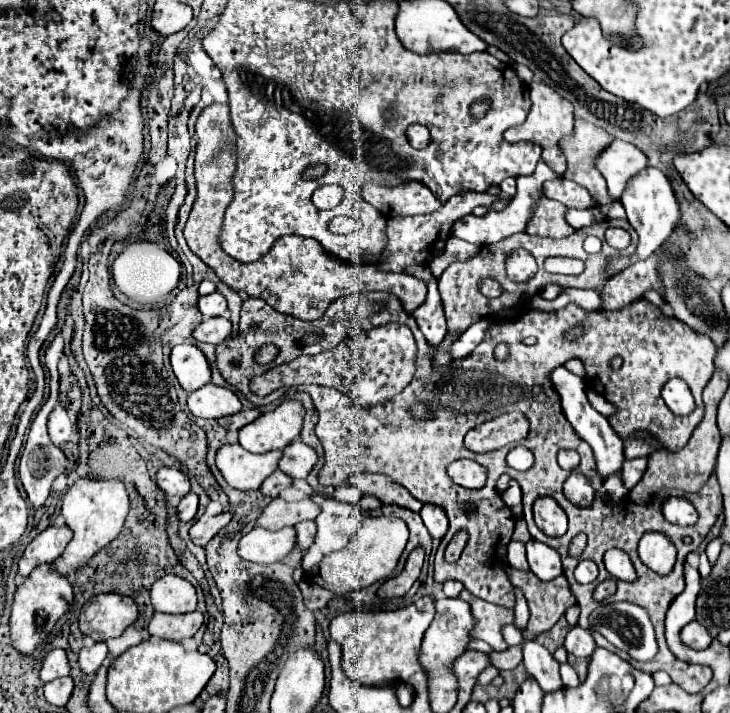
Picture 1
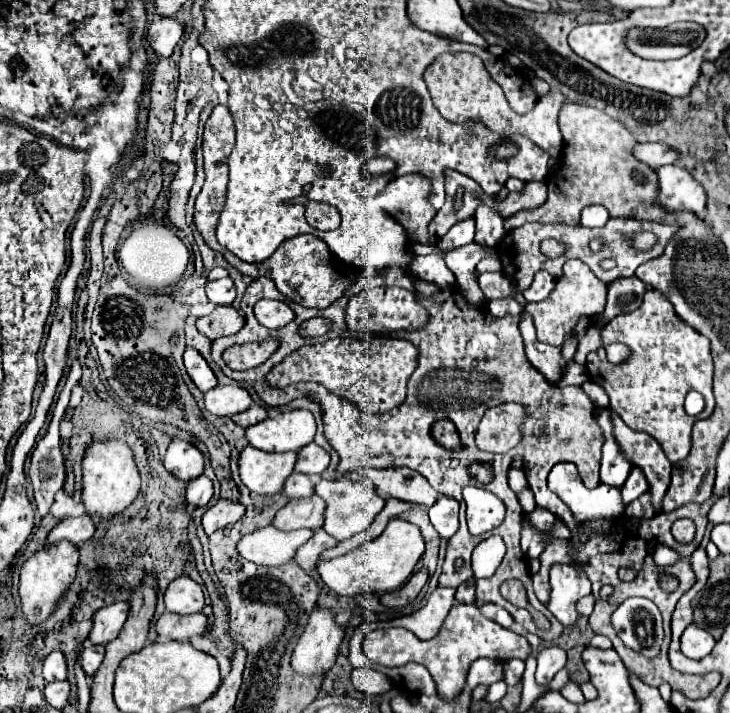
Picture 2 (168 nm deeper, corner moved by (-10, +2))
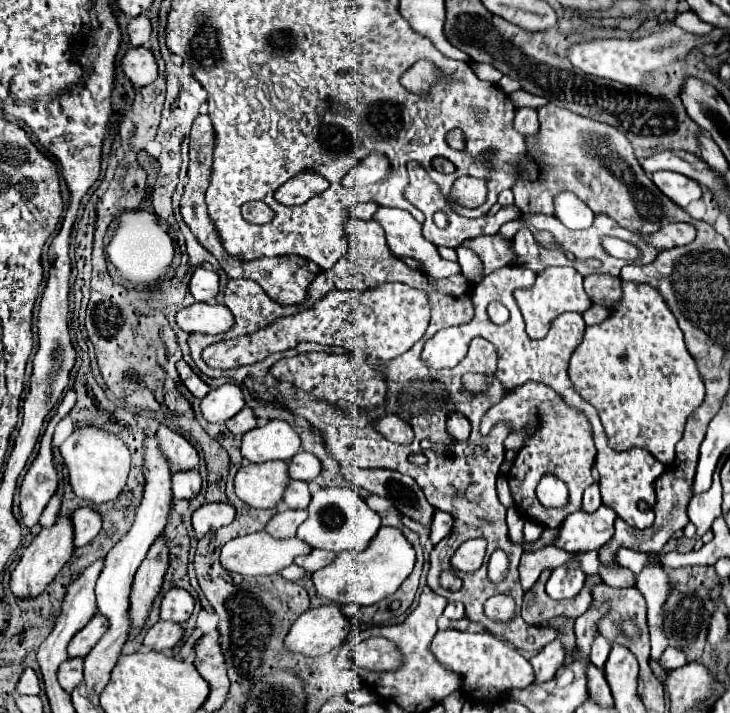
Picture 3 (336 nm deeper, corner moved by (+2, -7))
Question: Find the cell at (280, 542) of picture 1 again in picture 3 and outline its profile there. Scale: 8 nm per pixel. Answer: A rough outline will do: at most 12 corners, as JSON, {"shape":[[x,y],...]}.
{"shape":[[254,532],[230,540],[220,562],[248,576],[278,574],[312,548]]}

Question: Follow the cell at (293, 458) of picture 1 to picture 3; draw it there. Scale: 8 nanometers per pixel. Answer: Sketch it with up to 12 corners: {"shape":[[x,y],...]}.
{"shape":[[300,450],[288,462],[292,480],[310,482],[320,474],[320,460]]}

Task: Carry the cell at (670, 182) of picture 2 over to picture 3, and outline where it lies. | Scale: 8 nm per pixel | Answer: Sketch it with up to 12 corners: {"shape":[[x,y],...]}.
{"shape":[[678,172],[652,180],[680,208],[702,196],[700,184]]}

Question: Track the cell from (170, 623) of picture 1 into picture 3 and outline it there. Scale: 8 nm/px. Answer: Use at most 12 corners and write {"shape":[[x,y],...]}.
{"shape":[[158,620],[144,644],[158,652],[180,642],[180,624]]}

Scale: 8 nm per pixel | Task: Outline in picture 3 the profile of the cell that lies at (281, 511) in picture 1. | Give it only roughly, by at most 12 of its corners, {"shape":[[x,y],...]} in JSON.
{"shape":[[282,510],[268,524],[274,538],[296,536],[308,510]]}

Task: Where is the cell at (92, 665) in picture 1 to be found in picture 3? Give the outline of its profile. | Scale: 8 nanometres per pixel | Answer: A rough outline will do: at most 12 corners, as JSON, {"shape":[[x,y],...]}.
{"shape":[[68,658],[58,668],[66,692],[80,684],[82,658]]}

